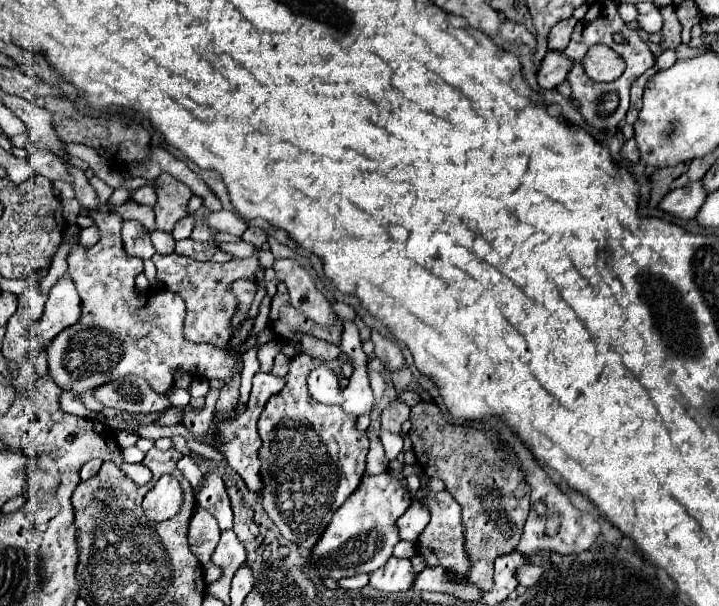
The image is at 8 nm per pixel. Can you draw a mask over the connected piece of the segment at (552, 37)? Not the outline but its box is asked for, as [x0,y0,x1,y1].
[549,19,577,51]

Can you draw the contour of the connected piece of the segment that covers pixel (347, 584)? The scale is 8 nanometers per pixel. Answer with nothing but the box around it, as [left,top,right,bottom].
[337,573,369,589]

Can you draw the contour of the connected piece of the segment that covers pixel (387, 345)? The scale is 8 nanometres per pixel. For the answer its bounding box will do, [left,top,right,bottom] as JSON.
[371,331,405,371]

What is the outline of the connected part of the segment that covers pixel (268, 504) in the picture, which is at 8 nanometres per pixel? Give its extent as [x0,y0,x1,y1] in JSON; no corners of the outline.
[259,353,369,551]

